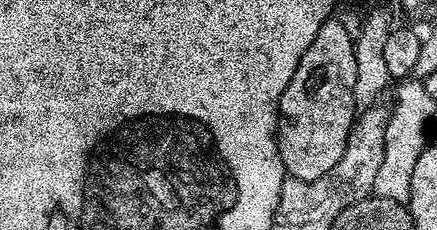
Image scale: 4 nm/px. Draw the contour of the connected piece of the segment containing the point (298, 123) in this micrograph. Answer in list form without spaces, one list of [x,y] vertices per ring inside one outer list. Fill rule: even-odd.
[[[337,19],[326,21],[324,27],[320,27],[316,39],[312,39],[312,47],[304,51],[296,67],[296,75],[292,75],[292,83],[284,87],[284,95],[280,95],[278,104],[278,154],[286,177],[295,177],[301,181],[320,179],[320,175],[328,175],[328,171],[340,163],[348,135],[354,129],[354,96],[359,92],[356,87],[355,40],[355,34],[346,30],[344,22]]]

